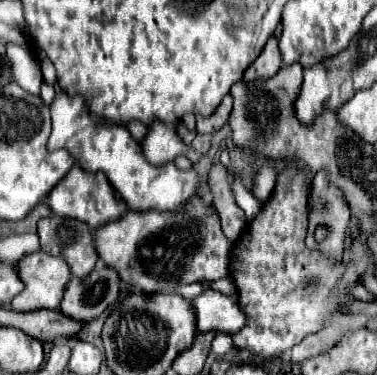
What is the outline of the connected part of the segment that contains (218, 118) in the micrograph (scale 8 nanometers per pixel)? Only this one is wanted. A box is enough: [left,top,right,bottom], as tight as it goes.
[196,96,232,134]

